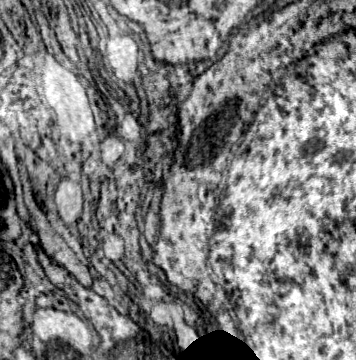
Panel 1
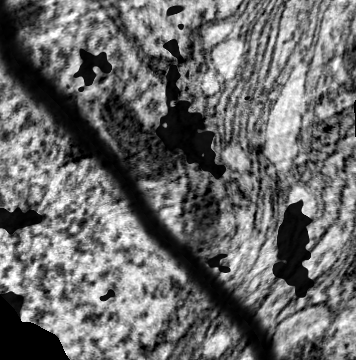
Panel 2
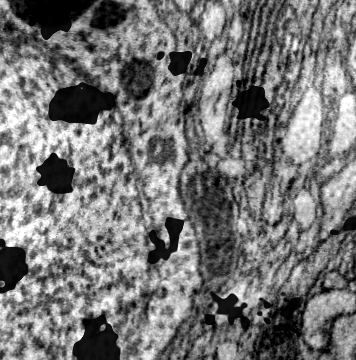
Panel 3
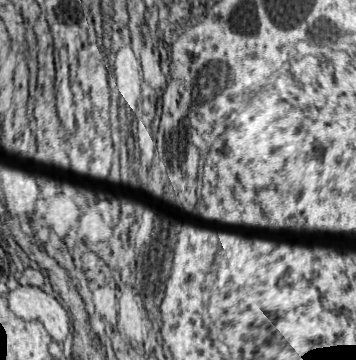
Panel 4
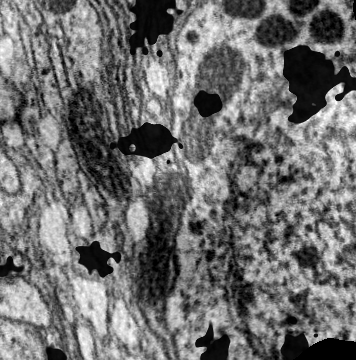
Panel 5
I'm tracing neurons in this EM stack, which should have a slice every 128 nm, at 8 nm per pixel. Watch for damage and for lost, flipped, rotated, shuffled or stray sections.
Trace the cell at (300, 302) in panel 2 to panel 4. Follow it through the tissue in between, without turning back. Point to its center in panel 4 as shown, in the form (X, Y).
(32, 278)

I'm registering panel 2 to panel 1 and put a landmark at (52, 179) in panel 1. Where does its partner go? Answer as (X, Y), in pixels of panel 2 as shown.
(314, 184)

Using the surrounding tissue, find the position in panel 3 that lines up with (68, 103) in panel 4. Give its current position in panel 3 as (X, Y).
(288, 72)

